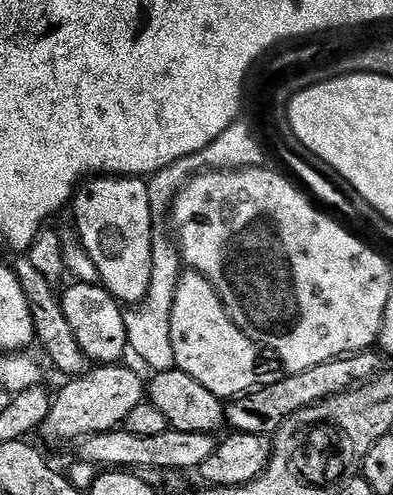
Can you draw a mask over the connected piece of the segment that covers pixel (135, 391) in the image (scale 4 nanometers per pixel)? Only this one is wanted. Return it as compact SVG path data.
M99 364L87 373L72 377L52 401L41 434L55 442L78 443L92 434L104 434L122 427L125 416L145 401L145 378L127 364Z

